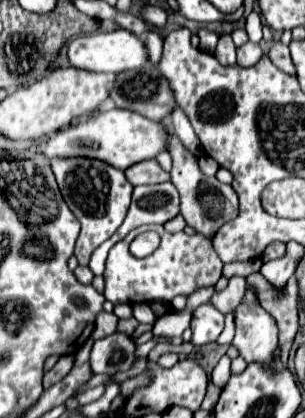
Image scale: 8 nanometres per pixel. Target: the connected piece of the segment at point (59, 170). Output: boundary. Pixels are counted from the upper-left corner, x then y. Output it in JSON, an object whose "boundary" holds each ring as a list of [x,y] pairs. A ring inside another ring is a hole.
{"boundary":[[[88,158],[56,160],[56,162],[52,162],[52,172],[56,176],[56,182],[60,186],[60,192],[66,200],[66,204],[70,206],[70,210],[74,212],[74,216],[82,224],[82,232],[78,236],[74,254],[76,254],[78,262],[82,266],[86,266],[88,256],[100,246],[100,242],[108,240],[118,230],[118,226],[122,224],[122,220],[128,212],[128,206],[130,206],[134,186],[126,180],[122,170],[112,168],[104,162],[88,160]]]}

